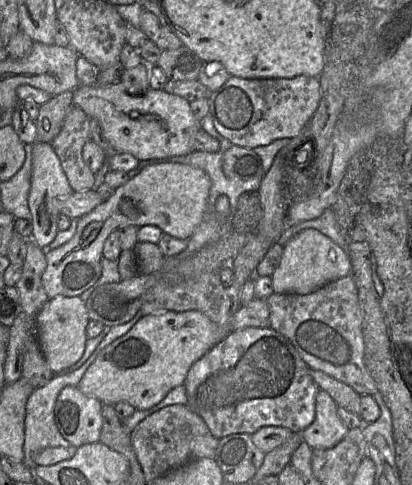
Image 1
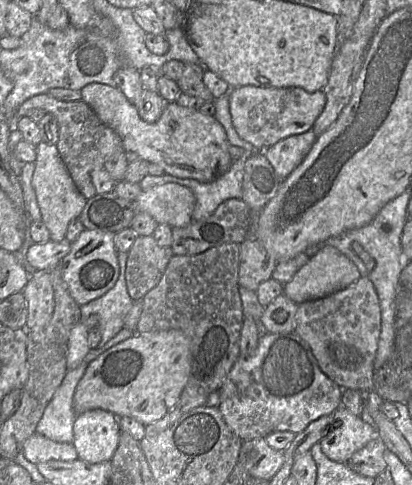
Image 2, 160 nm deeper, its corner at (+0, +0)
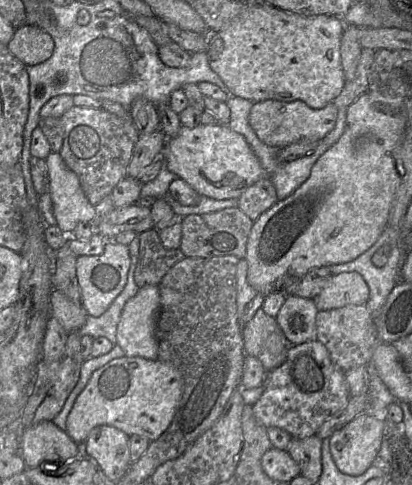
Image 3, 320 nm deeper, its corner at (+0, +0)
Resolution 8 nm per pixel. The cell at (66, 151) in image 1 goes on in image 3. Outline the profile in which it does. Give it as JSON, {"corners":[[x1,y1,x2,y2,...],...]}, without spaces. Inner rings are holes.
{"corners":[[72,106,61,117,63,145,61,157,77,174,89,202,95,207,111,195,117,183,127,175,139,131,133,120,125,120,102,109]]}

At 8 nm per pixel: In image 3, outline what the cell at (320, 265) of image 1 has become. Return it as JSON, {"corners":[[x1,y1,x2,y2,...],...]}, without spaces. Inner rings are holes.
{"corners":[[342,272,332,276,313,299,318,311,366,304,370,290,365,279,357,272]]}

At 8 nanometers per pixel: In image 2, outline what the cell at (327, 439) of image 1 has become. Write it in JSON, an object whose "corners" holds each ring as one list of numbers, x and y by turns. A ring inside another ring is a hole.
{"corners":[[342,404,332,416,334,420,331,429,319,441,323,452,331,460,347,463,354,452,378,435,372,425,352,414]]}

